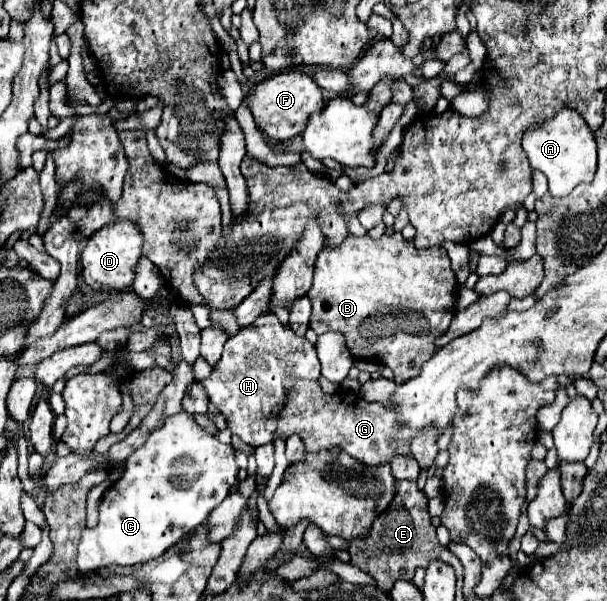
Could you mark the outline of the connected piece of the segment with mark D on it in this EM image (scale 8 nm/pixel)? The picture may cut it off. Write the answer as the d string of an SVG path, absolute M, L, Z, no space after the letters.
M128 219L110 223L98 229L92 237L88 237L88 243L80 257L82 277L96 291L102 291L102 289L126 291L134 283L134 277L136 277L134 269L140 257L142 257L142 233L134 227L134 223L130 223Z

